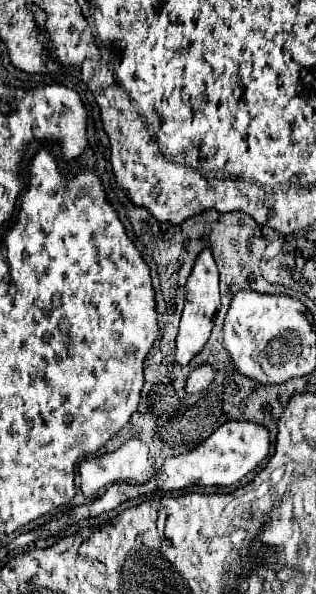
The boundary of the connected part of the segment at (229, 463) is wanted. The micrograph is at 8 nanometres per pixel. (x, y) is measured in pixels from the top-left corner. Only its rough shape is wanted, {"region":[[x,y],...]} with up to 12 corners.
{"region":[[224,422],[142,486],[114,486],[84,518],[186,486],[230,486],[270,450],[270,430]]}

